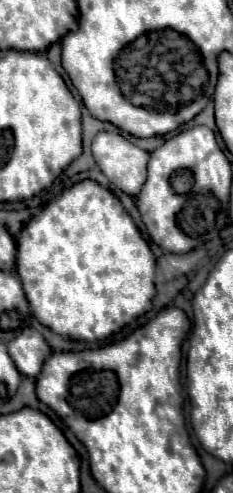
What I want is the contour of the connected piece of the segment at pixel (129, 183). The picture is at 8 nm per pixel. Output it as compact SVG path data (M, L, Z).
M101 131L93 139L93 157L111 185L135 197L147 179L149 153L119 133Z

